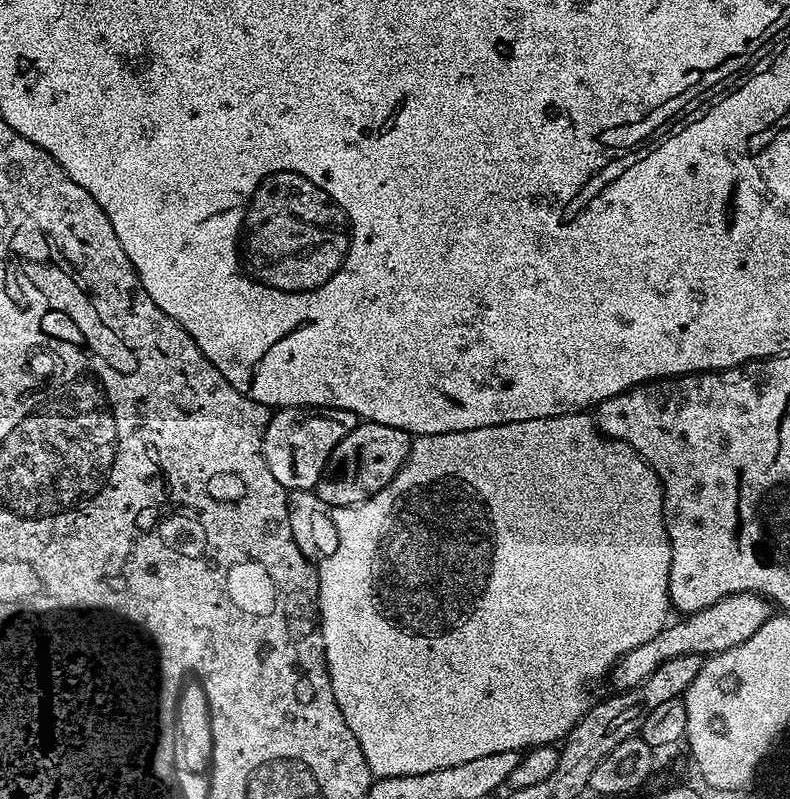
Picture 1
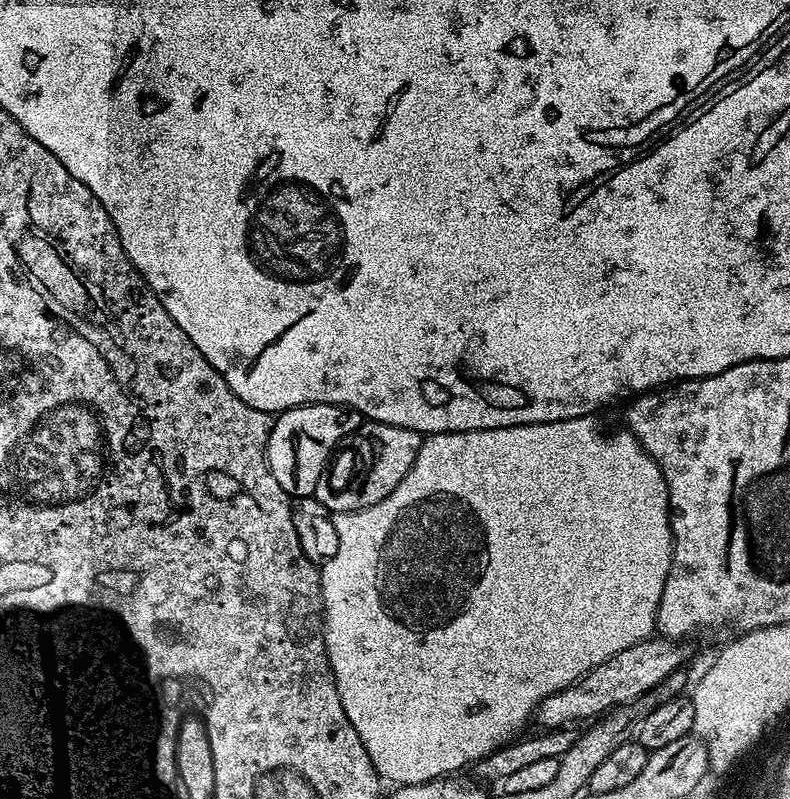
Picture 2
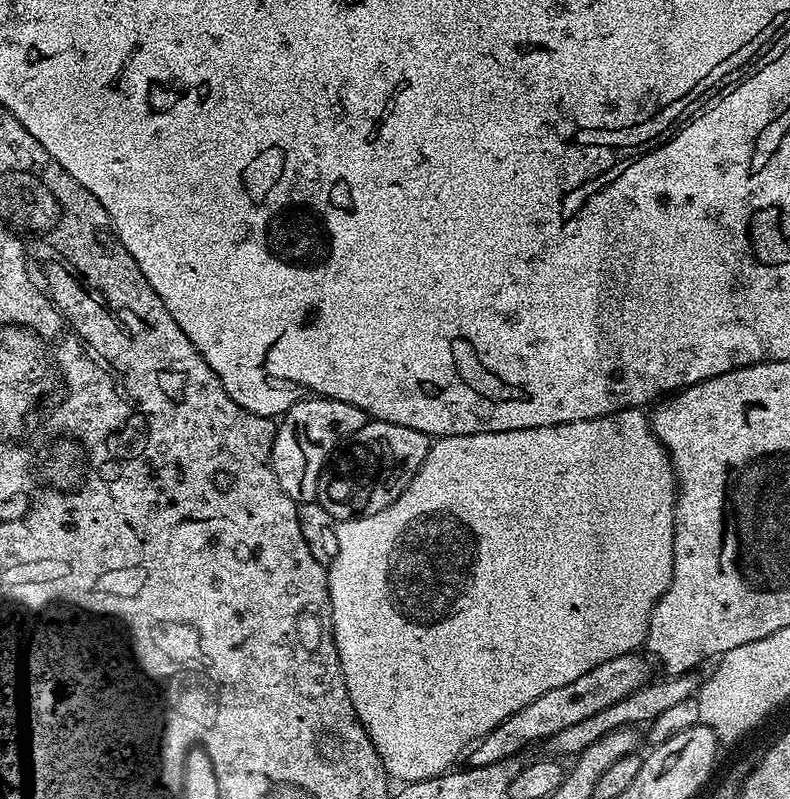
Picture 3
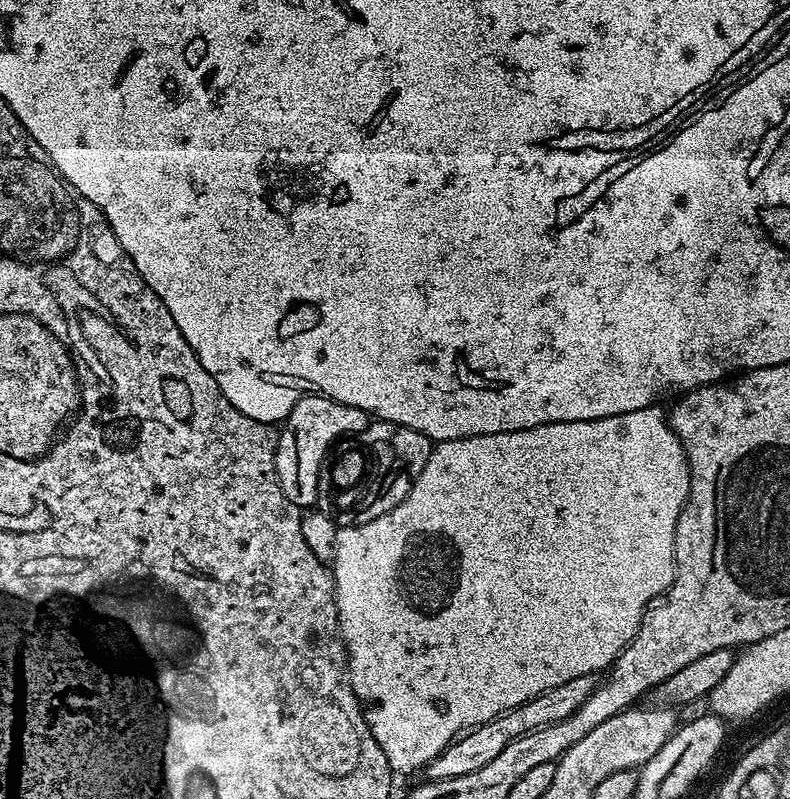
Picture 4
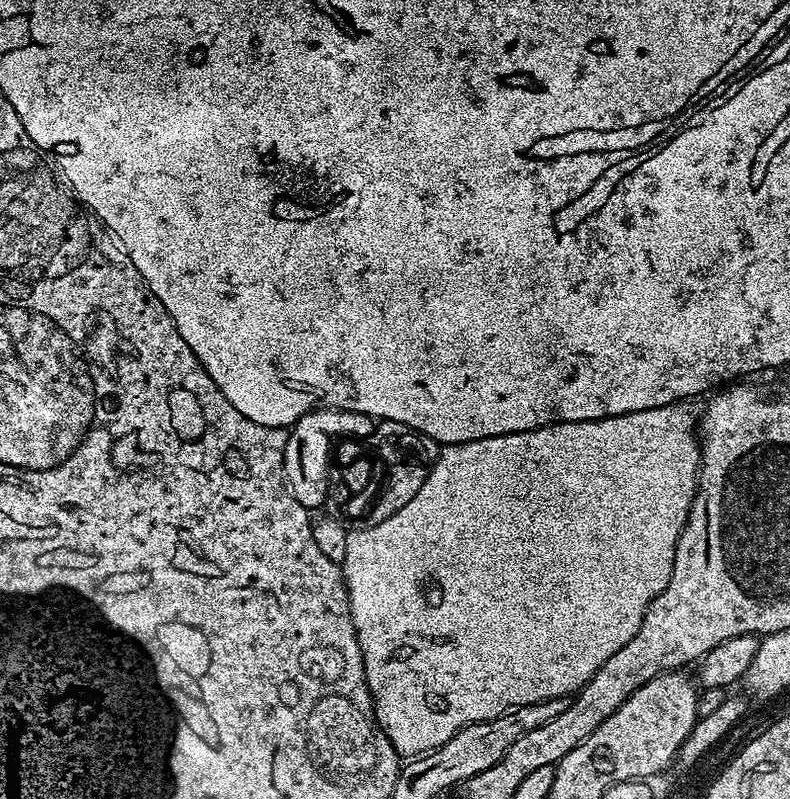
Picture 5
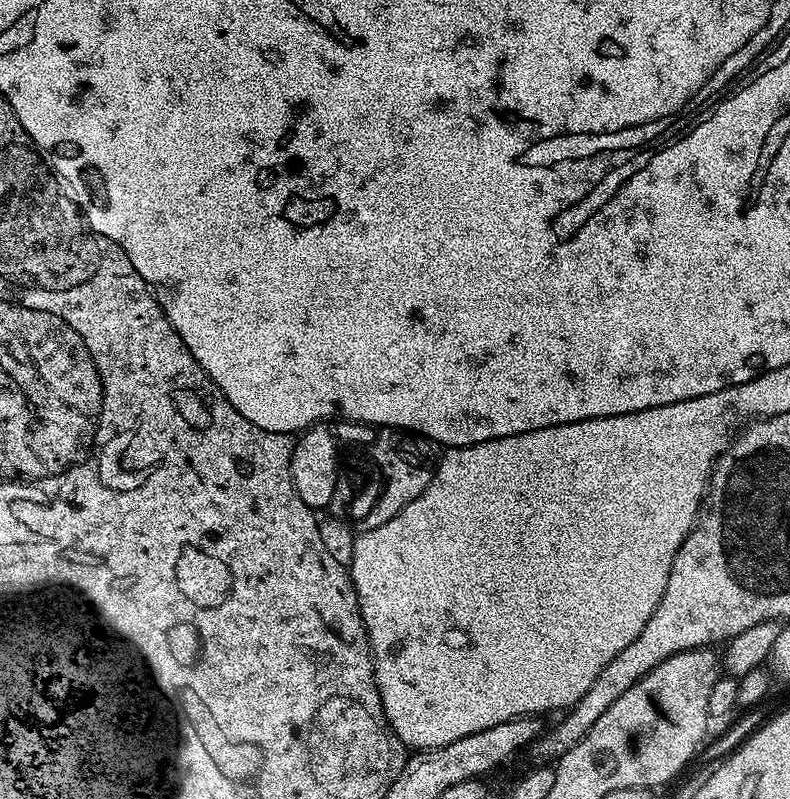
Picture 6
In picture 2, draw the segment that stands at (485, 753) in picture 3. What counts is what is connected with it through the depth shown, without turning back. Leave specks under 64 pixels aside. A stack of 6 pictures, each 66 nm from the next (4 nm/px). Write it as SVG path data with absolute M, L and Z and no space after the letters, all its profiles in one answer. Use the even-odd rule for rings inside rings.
M649 638L642 642L635 643L634 646L627 647L626 650L619 651L612 655L606 662L594 667L582 679L577 680L569 687L548 695L540 701L534 716L543 729L567 727L576 724L578 720L583 722L601 717L604 713L612 711L614 708L631 705L643 697L650 690L654 690L667 676L674 674L688 660L691 654L691 643L679 640L669 640L667 638Z

